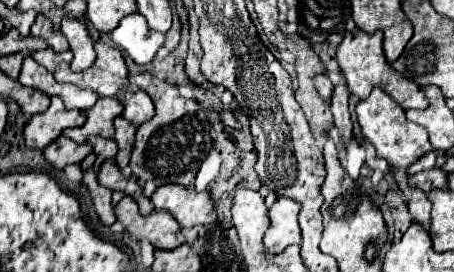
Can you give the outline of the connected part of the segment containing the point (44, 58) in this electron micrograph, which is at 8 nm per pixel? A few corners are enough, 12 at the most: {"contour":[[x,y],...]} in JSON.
{"contour":[[30,51],[28,53],[38,65],[50,73],[64,61],[72,61],[72,53],[50,53]]}

